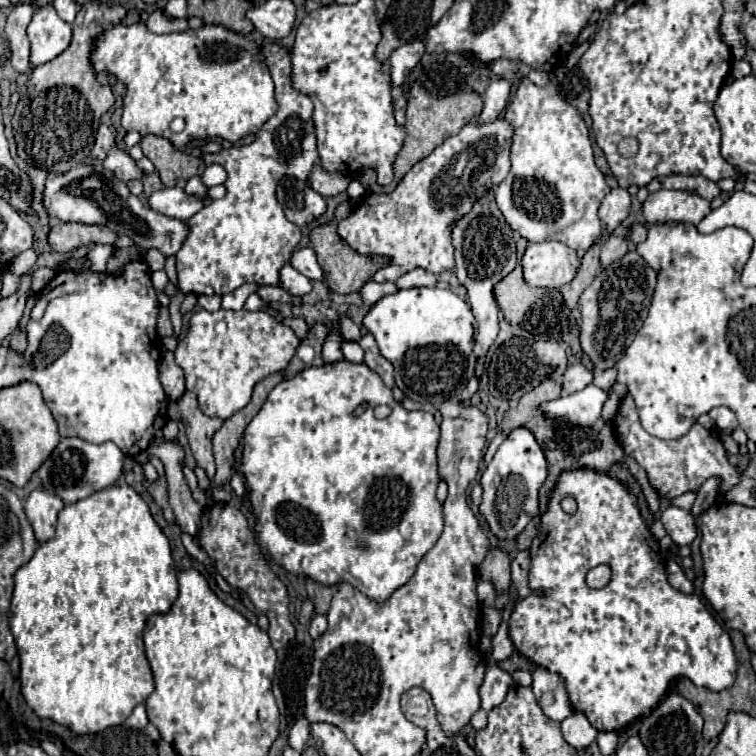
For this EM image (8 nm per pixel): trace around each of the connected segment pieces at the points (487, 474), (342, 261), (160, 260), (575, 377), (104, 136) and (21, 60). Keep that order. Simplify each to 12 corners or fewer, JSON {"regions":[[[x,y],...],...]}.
{"regions":[[[518,427],[482,473],[480,513],[514,539],[538,513],[546,457]],[[336,221],[310,233],[332,291],[356,293],[374,277],[372,257],[336,233]],[[156,249],[146,254],[151,272],[164,268],[166,258]],[[582,363],[570,365],[562,379],[562,393],[582,391],[594,373]],[[100,125],[92,155],[104,159],[114,145],[114,135],[106,125]],[[32,5],[12,9],[6,23],[6,39],[12,47],[10,63],[28,75],[30,41],[26,27]]]}

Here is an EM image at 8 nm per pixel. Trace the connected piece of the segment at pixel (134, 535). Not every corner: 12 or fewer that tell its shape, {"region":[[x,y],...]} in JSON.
{"region":[[114,485],[16,575],[28,707],[74,733],[154,691],[170,541]]}

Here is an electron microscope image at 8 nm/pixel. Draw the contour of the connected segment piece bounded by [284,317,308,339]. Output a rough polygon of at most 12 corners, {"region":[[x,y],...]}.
{"region":[[298,317],[284,319],[284,323],[298,335],[306,337],[308,325]]}

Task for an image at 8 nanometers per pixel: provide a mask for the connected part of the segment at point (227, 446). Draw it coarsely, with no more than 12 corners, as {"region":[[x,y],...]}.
{"region":[[270,375],[254,387],[252,401],[212,439],[216,485],[230,483],[236,451],[250,419],[282,379]]}

